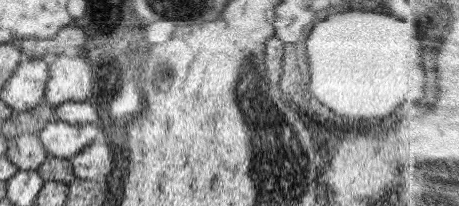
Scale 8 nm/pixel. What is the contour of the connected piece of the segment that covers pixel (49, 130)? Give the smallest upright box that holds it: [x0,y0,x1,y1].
[37,121,99,159]

